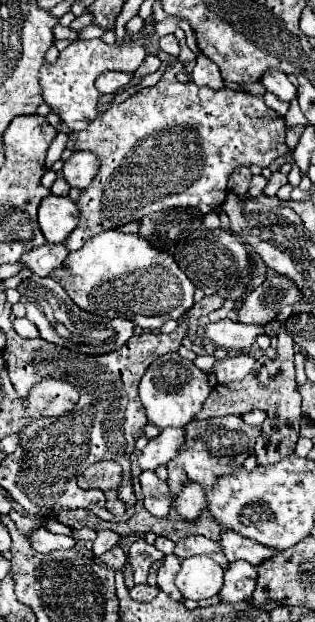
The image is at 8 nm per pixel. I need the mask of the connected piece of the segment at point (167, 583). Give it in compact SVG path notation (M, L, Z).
M171 553L171 555L165 555L163 557L163 563L161 563L159 571L157 571L157 587L163 593L167 593L171 599L175 599L175 601L181 601L183 599L183 595L179 593L179 589L173 583L173 577L179 571L179 565L181 565L181 559Z

